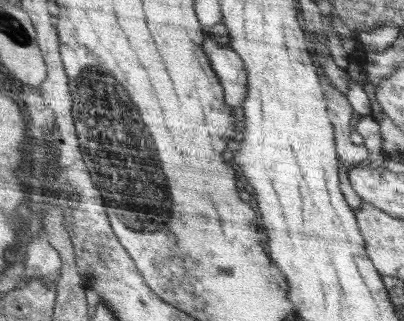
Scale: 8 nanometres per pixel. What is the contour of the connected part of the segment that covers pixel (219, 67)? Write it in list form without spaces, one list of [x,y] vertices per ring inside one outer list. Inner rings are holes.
[[[204,38],[203,49],[207,57],[211,59],[211,66],[219,77],[226,94],[225,100],[228,106],[240,109],[243,101],[247,100],[248,72],[247,66],[236,51],[223,43],[216,42],[214,38]]]

